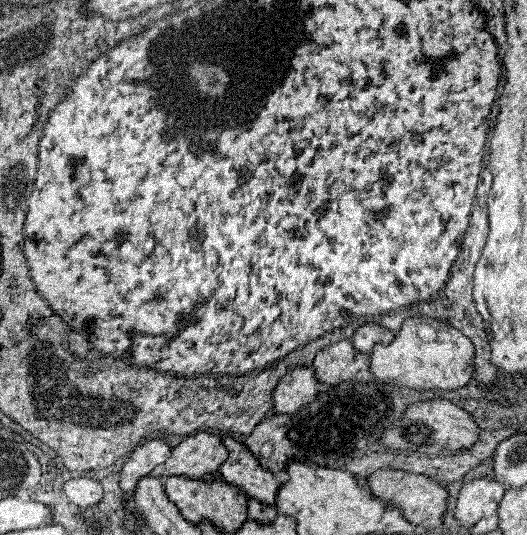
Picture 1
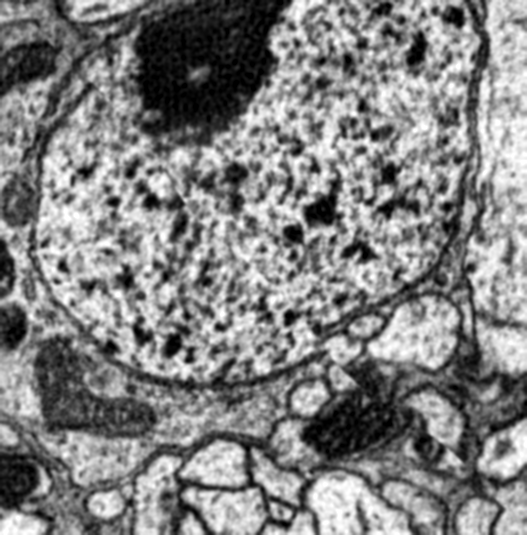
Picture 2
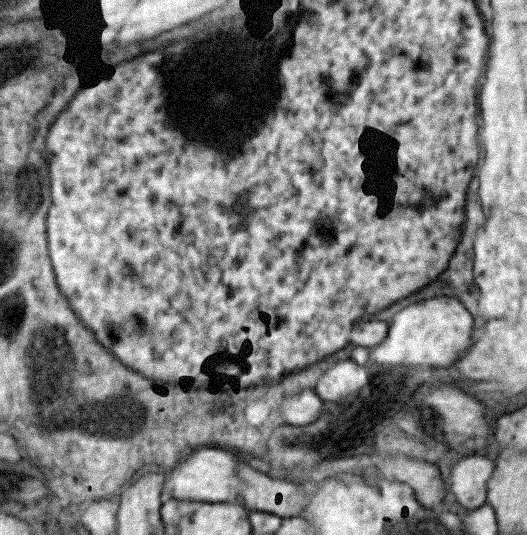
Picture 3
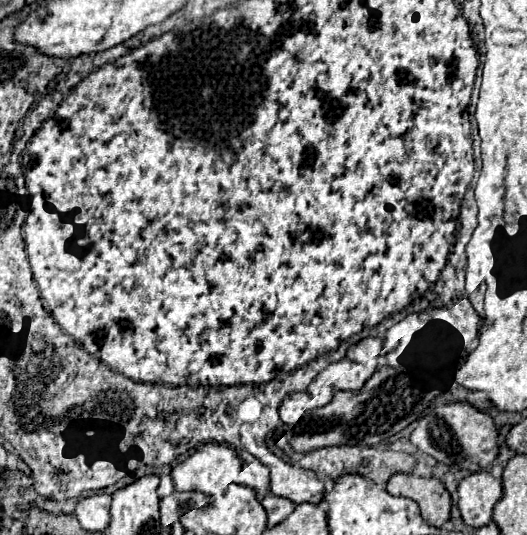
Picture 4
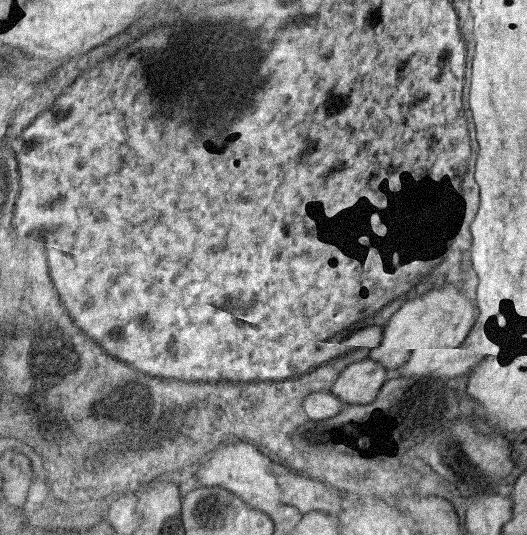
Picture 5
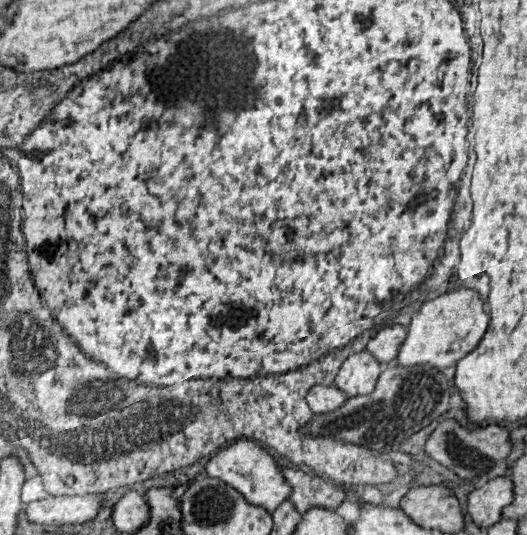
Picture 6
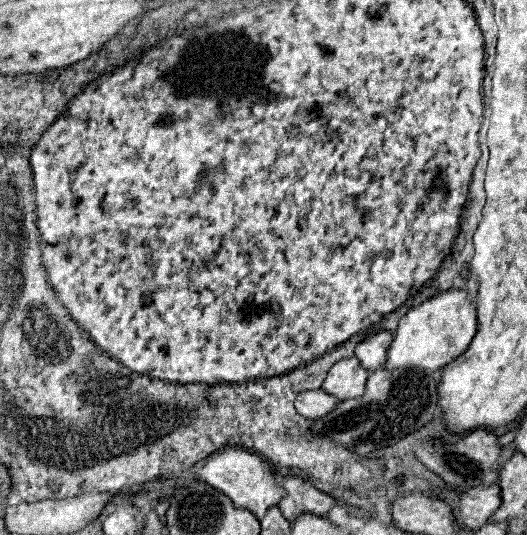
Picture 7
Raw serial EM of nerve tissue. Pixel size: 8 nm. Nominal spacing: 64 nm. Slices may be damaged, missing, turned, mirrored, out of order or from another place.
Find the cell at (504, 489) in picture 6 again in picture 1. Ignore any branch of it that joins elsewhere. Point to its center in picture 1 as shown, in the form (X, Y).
(477, 509)

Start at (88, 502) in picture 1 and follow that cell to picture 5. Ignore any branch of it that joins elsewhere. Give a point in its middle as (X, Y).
(123, 516)

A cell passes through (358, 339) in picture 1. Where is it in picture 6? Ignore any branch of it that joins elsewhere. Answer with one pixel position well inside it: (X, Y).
(386, 345)

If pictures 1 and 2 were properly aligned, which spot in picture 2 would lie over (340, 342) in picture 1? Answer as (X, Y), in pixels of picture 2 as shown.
(334, 334)

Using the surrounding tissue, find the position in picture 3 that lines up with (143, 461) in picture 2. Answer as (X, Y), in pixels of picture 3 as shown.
(130, 471)

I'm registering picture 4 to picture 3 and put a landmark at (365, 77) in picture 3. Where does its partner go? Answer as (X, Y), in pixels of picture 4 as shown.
(362, 89)

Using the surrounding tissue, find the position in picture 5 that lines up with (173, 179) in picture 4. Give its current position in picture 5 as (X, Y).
(168, 169)

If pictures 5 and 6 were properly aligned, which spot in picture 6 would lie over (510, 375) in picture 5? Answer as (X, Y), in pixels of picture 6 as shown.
(497, 369)

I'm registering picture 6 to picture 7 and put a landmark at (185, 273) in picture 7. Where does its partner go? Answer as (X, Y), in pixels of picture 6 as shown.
(172, 277)

